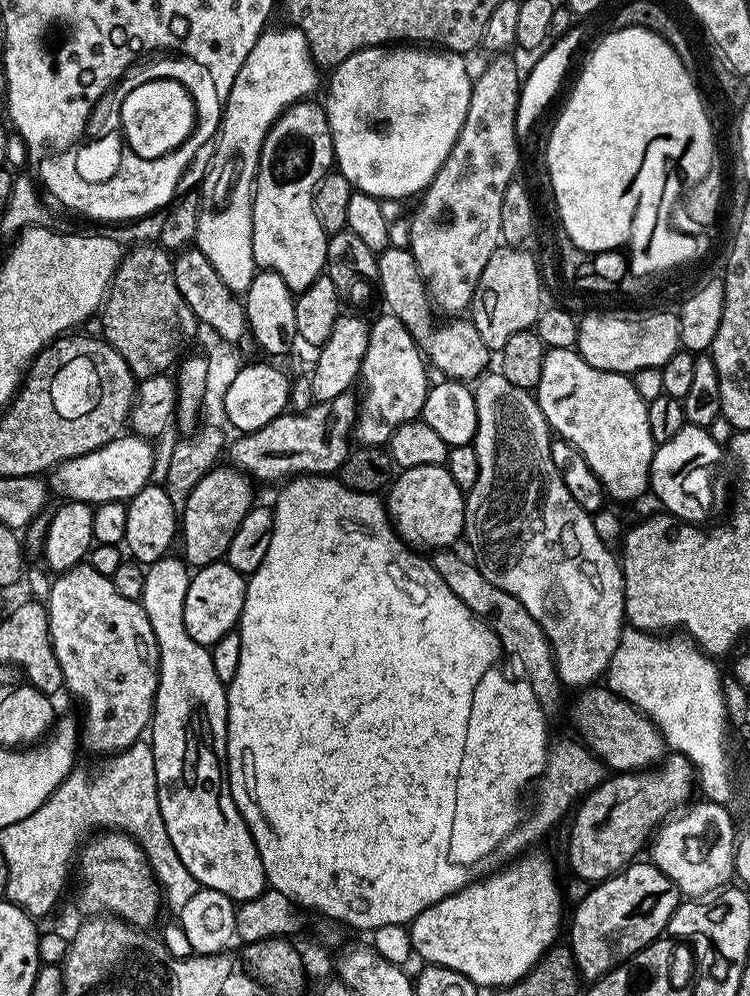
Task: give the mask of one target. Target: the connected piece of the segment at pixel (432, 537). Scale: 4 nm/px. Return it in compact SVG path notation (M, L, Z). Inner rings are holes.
M445 465L405 468L391 481L387 492L389 521L405 544L417 550L448 550L456 539L459 541L463 537L465 493L455 484L454 478L450 478Z

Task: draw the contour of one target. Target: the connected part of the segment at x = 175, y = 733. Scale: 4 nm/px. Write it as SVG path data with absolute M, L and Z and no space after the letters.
M169 554L147 565L142 586L146 618L150 618L160 651L150 725L158 806L172 847L200 888L221 891L235 902L254 900L266 891L266 881L248 824L226 790L228 693L214 674L211 651L186 634L184 595L190 568L174 556Z

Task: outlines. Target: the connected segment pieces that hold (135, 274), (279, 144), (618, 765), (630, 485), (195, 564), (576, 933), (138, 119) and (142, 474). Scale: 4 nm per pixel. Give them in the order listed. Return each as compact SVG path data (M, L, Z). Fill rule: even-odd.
M142 244L129 253L128 251L121 257L120 264L116 268L115 274L112 276L112 281L108 287L108 295L105 296L105 301L101 307L100 319L102 318L102 336L103 339L107 341L112 348L118 350L122 354L122 358L125 358L127 365L130 366L130 370L135 374L138 380L144 379L146 377L154 377L159 375L165 375L170 369L168 369L172 364L173 366L181 359L181 356L188 350L186 349L188 344L196 338L196 326L197 319L196 315L193 314L190 306L187 305L185 298L178 291L178 286L175 285L174 274L173 274L173 259L171 255L167 253L159 245L153 244Z
M311 99L281 112L264 139L256 186L252 193L252 245L261 269L277 272L293 294L299 294L325 271L328 238L316 217L313 192L334 164L328 113Z
M589 686L577 696L580 697L572 704L572 724L580 731L579 739L596 759L607 767L609 764L613 773L648 770L665 759L664 735L649 716L623 700L617 692L607 686Z
M549 348L544 354L542 378L534 395L549 429L559 439L574 445L582 458L586 458L605 493L611 499L613 496L616 500L636 500L650 488L654 441L650 434L648 402L639 396L631 379L623 371L620 372L595 368L584 360L576 348Z
M216 466L194 486L182 513L183 559L193 569L213 564L227 553L234 530L242 526L242 518L254 507L253 481L235 467Z
M632 862L623 870L608 880L599 881L593 892L584 896L584 901L576 908L572 916L572 945L570 951L576 957L579 971L591 978L599 978L605 972L612 971L618 964L631 960L637 952L641 952L646 945L659 940L665 935L670 918L674 910L682 903L682 893L675 882L662 870L658 870L651 862L636 864Z
M132 74L132 92L130 98L122 100L121 121L128 128L128 138L132 150L140 152L142 158L154 158L166 154L175 146L184 150L184 134L195 128L196 98L192 98L192 86L186 82L177 82L174 78L142 78L137 80Z
M121 434L106 446L94 450L90 454L82 454L78 458L70 458L62 462L50 473L50 488L65 501L77 500L83 504L105 504L115 500L125 502L148 487L153 479L152 467L156 464L156 456L147 439L135 434Z

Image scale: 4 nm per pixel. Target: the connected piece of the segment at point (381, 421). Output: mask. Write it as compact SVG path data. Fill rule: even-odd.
M383 314L371 321L368 329L368 345L362 358L358 377L364 383L364 400L359 401L354 436L364 446L384 446L388 439L406 422L417 419L423 413L426 394L430 387L429 369L420 345L402 326L397 316Z

